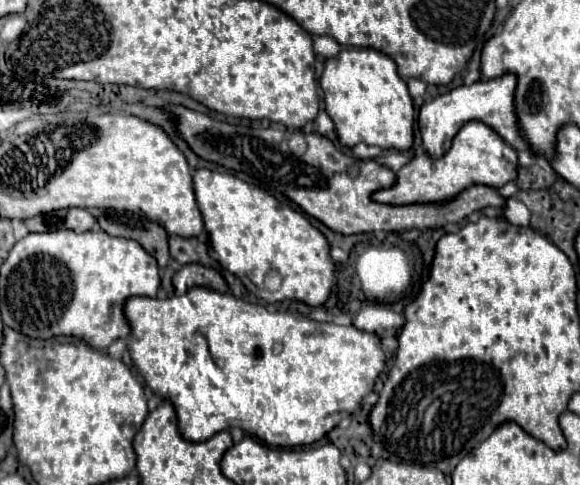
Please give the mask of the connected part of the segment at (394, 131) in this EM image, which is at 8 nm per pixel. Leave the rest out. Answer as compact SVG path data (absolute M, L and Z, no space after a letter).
M343 48L325 62L321 88L341 144L363 142L385 150L409 150L413 146L413 100L405 80L397 74L397 64L387 54L373 48Z

